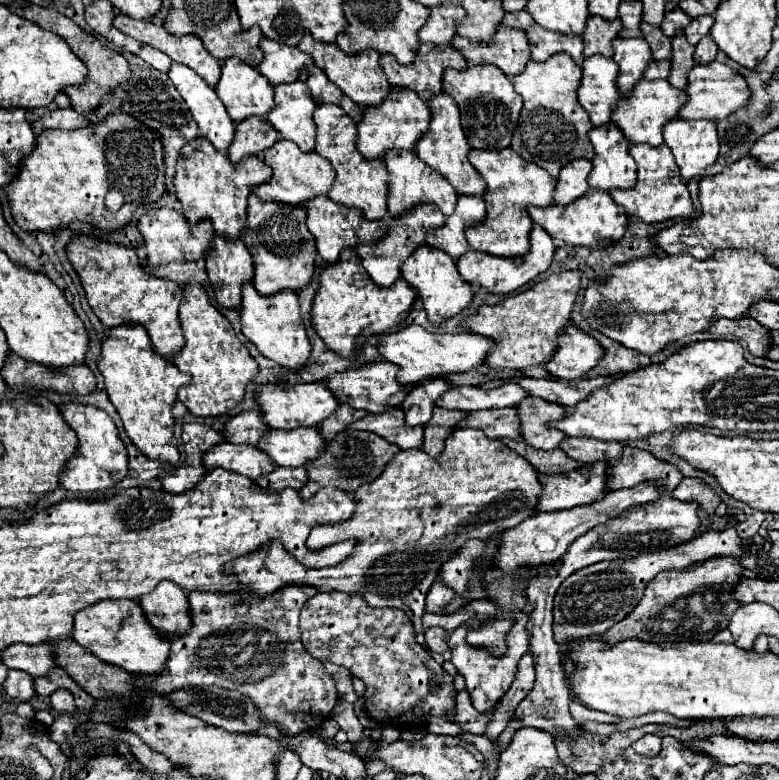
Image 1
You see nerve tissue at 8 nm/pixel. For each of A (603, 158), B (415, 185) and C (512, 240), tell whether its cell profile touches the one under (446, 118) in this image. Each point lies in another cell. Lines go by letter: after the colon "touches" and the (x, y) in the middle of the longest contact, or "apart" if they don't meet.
A: apart
B: touches (436, 171)
C: touches (477, 172)

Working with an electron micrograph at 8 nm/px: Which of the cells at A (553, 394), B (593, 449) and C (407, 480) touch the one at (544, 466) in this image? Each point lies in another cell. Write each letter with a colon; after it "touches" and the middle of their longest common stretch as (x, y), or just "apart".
A: apart
B: touches (569, 456)
C: touches (524, 458)

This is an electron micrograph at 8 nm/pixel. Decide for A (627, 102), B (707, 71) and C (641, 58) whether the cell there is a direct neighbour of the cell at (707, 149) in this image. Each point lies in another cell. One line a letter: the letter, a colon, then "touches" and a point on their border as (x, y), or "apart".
A: touches (664, 128)
B: touches (698, 119)
C: apart

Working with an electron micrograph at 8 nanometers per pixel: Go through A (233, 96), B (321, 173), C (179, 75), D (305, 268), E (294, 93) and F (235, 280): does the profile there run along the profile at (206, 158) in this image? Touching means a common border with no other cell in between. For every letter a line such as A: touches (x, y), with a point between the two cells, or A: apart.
A: apart
B: touches (270, 176)
C: touches (213, 145)
D: touches (246, 215)
E: apart
F: touches (226, 238)

